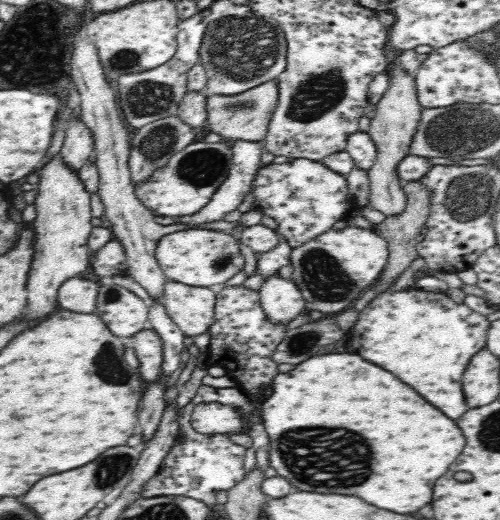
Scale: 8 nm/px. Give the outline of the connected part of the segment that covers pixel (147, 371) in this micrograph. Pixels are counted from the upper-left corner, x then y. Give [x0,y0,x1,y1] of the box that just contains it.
[125,329,163,383]

